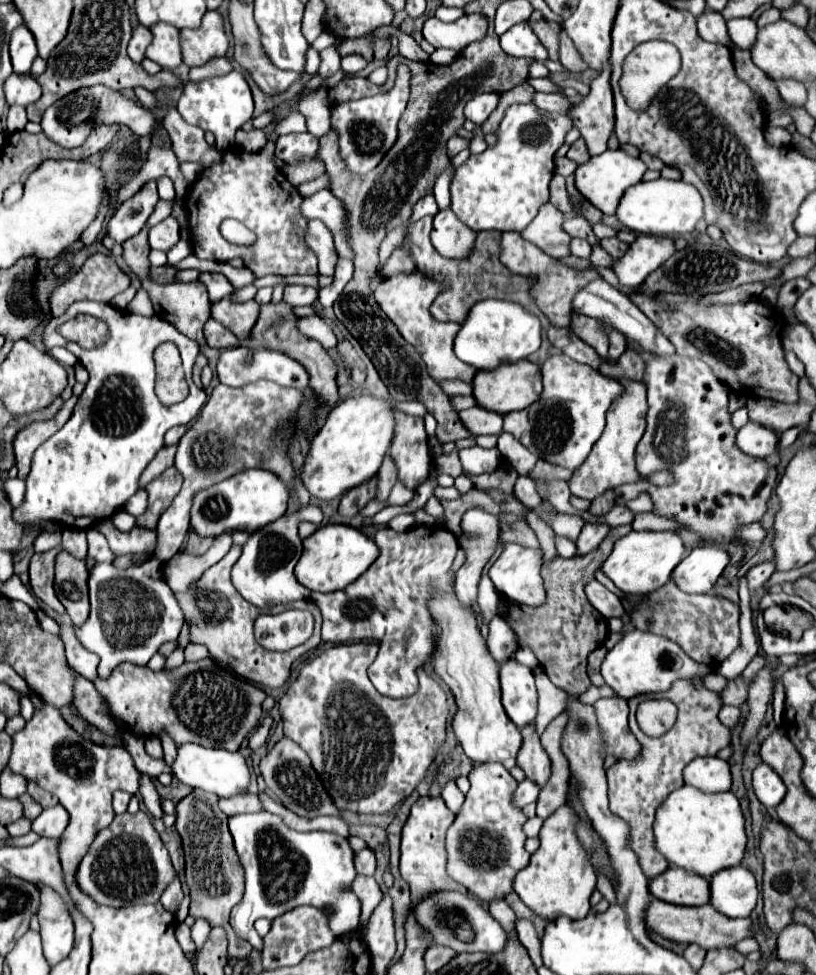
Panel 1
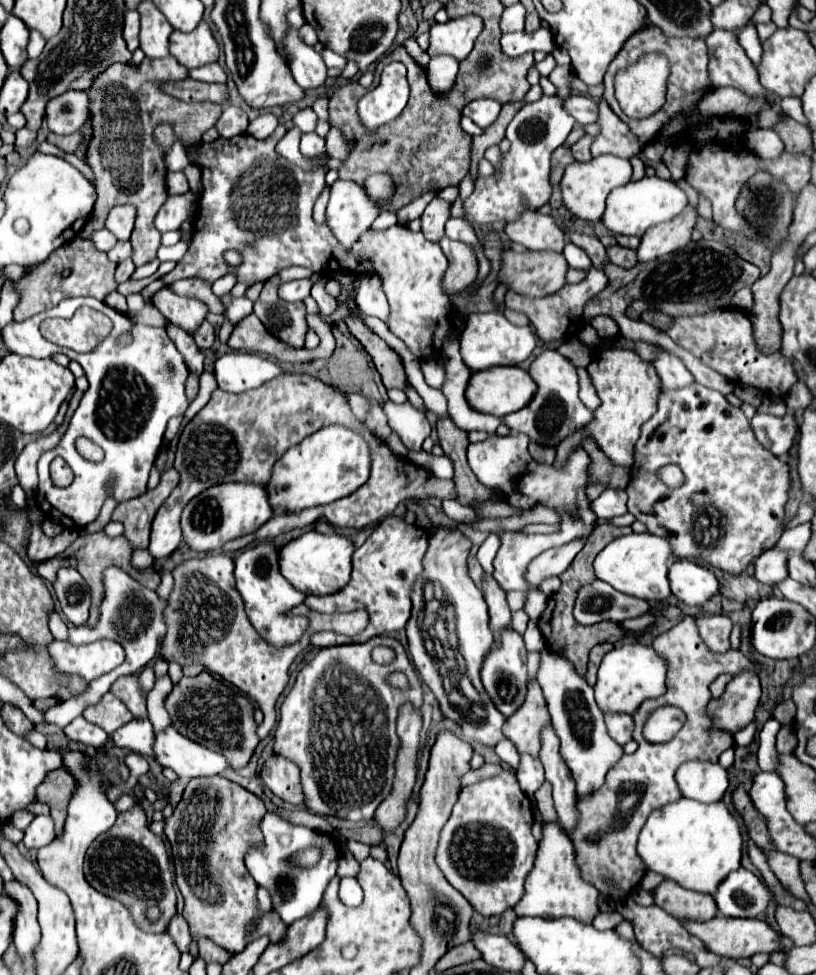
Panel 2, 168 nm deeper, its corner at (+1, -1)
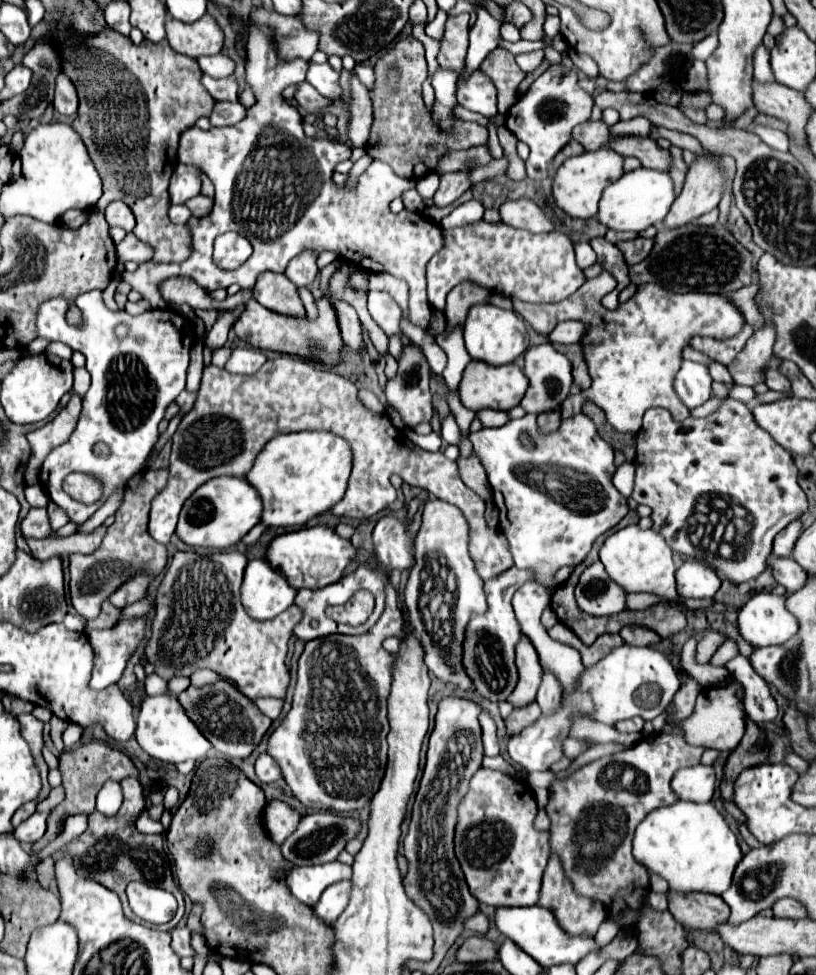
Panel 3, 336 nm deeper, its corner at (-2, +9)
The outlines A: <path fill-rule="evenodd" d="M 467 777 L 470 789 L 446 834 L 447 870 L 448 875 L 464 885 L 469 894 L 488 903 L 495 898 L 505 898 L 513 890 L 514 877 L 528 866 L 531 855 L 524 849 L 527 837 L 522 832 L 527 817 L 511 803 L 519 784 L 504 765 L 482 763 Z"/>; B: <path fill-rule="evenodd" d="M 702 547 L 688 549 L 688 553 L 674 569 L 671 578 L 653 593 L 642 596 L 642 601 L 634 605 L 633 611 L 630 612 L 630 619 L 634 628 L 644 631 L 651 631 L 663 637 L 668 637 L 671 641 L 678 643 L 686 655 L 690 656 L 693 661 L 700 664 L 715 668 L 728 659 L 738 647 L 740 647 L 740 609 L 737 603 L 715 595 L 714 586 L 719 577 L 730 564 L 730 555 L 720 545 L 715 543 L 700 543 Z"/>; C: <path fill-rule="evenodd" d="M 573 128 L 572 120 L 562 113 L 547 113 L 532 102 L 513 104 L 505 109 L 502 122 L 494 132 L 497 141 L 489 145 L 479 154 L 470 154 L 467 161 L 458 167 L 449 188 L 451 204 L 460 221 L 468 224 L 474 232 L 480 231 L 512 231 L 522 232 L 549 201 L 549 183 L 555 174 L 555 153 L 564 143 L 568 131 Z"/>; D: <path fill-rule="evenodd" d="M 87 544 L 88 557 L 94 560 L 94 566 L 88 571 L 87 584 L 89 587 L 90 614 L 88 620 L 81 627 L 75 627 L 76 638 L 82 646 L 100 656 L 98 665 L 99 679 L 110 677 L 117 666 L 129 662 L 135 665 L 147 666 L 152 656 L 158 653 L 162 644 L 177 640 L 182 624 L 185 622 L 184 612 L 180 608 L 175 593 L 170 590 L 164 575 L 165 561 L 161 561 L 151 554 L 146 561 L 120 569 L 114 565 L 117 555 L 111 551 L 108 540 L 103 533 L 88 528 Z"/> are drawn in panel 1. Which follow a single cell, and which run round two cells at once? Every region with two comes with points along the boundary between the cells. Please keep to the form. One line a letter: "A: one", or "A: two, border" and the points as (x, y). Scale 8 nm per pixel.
A: one
B: two, border (671, 577), (687, 592), (713, 591)
C: one
D: one

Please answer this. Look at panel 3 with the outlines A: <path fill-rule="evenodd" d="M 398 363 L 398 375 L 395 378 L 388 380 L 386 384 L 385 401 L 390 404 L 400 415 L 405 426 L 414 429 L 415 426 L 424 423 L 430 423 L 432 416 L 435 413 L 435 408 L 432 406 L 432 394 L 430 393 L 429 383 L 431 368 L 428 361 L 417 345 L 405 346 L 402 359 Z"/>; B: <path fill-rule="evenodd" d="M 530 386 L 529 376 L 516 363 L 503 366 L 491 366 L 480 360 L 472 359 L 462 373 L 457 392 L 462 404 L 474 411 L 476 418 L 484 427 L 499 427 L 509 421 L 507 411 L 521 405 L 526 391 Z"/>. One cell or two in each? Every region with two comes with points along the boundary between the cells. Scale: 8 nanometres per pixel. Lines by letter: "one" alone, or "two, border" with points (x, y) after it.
A: one
B: two, border (506, 411), (481, 407), (475, 413)

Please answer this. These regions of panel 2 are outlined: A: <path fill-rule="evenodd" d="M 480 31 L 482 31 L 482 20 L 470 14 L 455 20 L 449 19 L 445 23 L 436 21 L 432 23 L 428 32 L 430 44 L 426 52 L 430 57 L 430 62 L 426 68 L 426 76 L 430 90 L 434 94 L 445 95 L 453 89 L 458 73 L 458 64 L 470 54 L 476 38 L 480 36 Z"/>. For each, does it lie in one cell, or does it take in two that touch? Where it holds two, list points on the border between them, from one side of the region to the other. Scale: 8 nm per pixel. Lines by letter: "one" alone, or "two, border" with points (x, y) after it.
A: two, border (430, 59), (433, 56), (447, 54), (451, 55), (459, 63)

